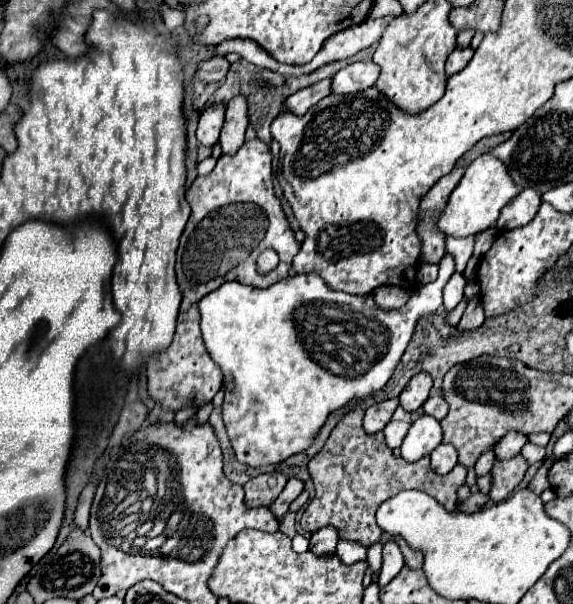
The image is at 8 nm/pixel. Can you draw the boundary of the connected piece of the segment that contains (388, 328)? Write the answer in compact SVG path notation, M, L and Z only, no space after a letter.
M446 254L440 262L438 278L418 288L406 306L398 310L382 310L372 296L334 292L316 274L290 274L268 288L226 282L204 296L198 302L204 346L224 376L222 418L238 462L258 468L278 464L306 450L332 410L342 408L352 398L384 388L410 342L416 320L440 308L442 288L452 274L454 260Z

